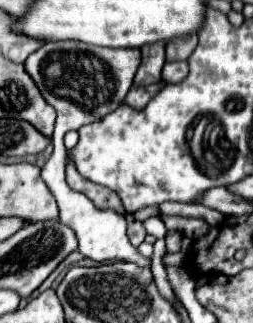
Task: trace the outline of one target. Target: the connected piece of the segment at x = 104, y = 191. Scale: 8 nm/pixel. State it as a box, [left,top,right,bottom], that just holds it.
[67,160,125,214]

